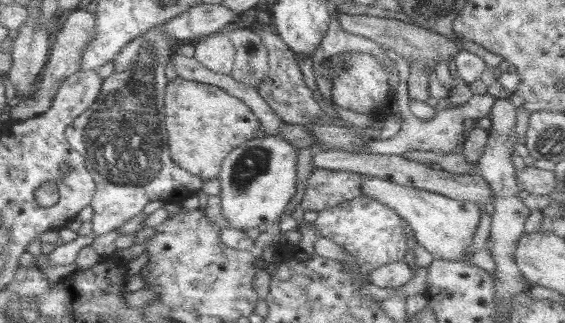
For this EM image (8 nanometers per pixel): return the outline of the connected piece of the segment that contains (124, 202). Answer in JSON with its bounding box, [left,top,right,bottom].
[47,25,204,266]

